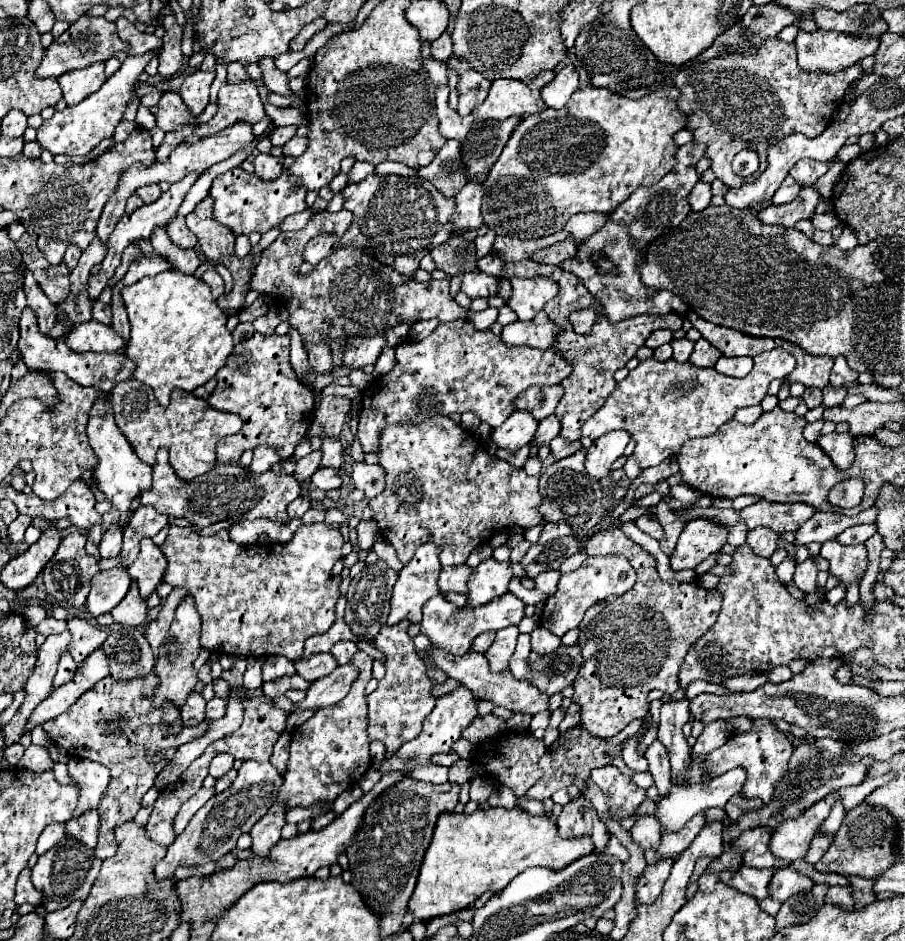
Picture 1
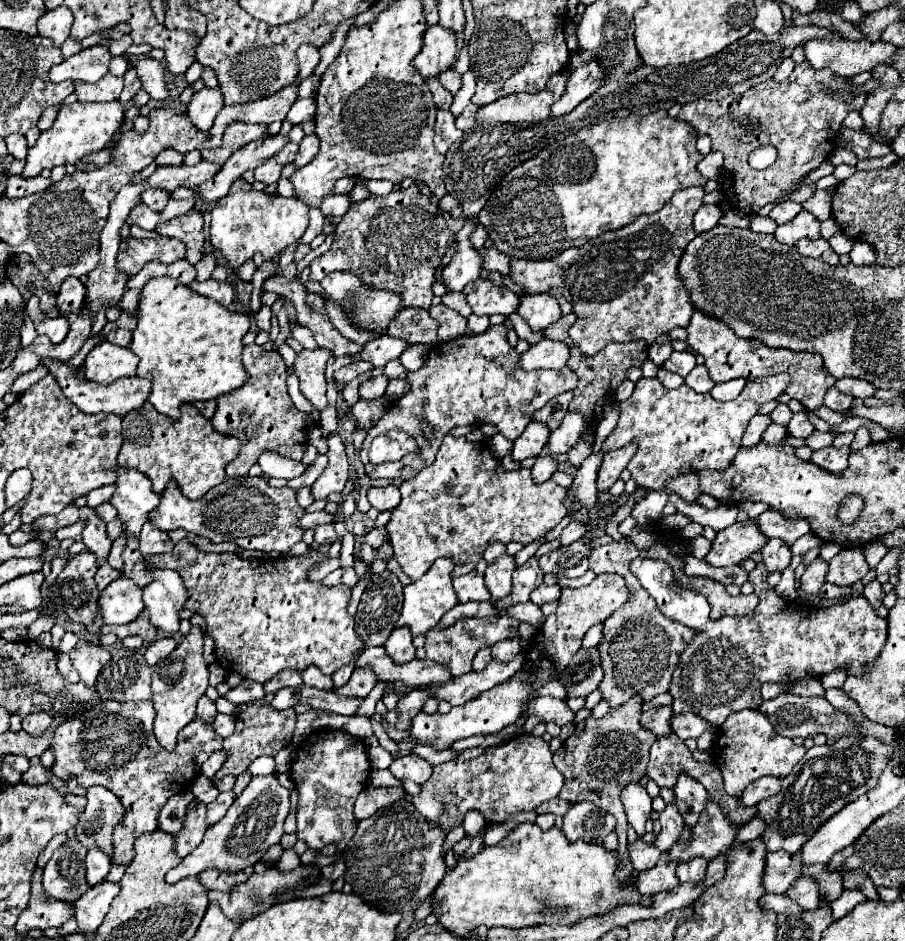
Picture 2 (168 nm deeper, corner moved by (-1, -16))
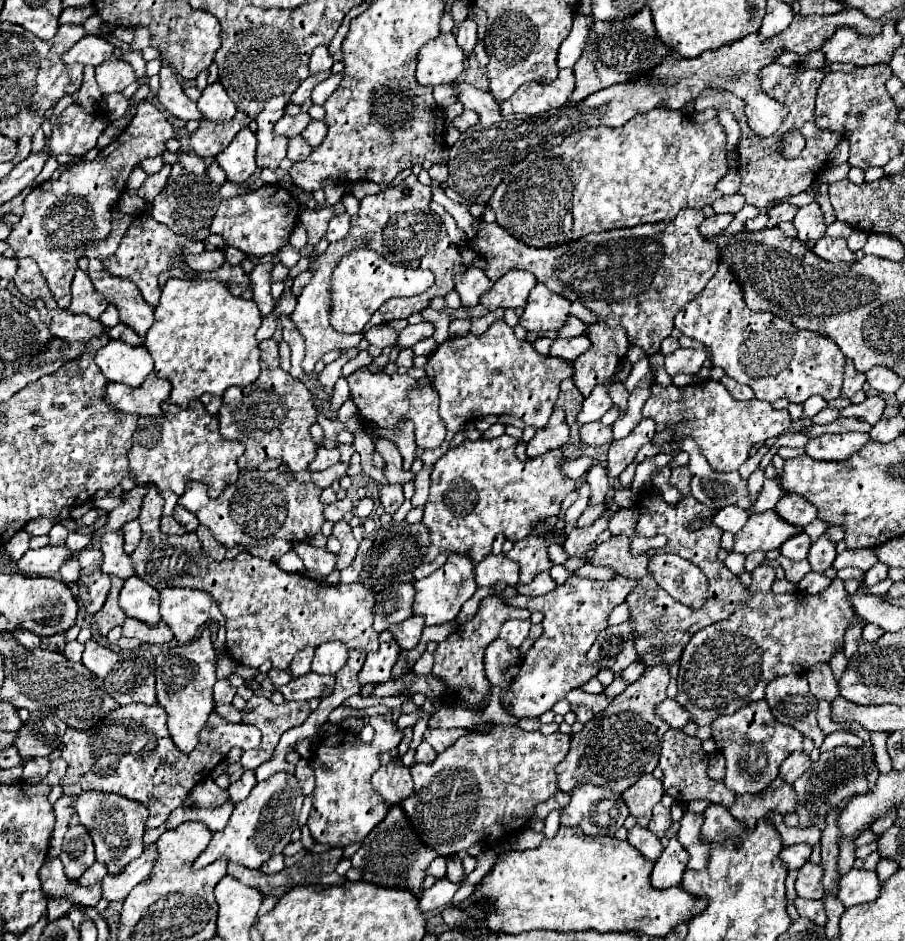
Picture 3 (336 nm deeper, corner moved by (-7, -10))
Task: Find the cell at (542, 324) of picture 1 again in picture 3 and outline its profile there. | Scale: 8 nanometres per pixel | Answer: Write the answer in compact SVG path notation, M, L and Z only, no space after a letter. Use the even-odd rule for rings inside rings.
M576 336L576 338L568 338L568 340L556 340L550 346L550 354L574 362L588 348L590 348L590 340L584 338L584 336Z

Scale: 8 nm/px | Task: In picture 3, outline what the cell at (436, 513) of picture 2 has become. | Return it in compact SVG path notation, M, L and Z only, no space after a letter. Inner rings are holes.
M502 434L492 440L464 440L460 446L450 448L432 468L430 474L430 496L424 506L422 524L430 532L430 546L422 556L422 562L432 562L442 552L466 554L474 564L482 562L492 552L492 542L498 534L504 534L512 542L518 542L530 534L536 522L558 516L562 500L576 490L576 482L558 470L558 462L564 458L560 450L550 450L528 462L520 462L514 454L518 440Z

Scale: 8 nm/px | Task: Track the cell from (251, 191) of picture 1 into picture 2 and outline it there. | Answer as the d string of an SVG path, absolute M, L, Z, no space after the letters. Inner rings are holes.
M238 178L232 184L228 196L224 196L224 200L218 200L210 214L210 242L216 250L224 254L228 266L234 270L238 270L256 252L270 260L286 246L300 240L308 226L308 206L302 200L258 192L244 178Z

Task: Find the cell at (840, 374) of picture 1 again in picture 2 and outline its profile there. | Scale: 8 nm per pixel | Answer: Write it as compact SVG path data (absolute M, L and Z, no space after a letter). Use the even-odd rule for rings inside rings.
M840 378L836 382L836 388L840 392L848 392L854 398L862 398L862 400L868 398L868 396L874 396L874 392L876 392L874 384L870 384L866 380L860 380L860 378Z

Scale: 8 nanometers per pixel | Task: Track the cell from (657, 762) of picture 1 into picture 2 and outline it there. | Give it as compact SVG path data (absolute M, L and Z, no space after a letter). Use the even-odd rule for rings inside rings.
M668 804L666 810L660 814L658 822L660 822L662 830L656 836L656 840L652 842L652 846L662 848L662 852L668 852L676 844L676 840L680 838L680 832L684 828L684 820L682 820L678 808L672 806L672 804Z

